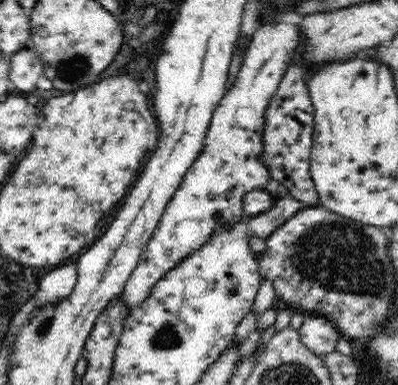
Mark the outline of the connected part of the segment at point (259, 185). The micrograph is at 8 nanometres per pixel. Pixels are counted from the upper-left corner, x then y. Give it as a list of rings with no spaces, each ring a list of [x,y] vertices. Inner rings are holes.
[[[283,23],[261,24],[248,43],[245,61],[215,108],[203,153],[191,165],[165,206],[142,260],[124,285],[122,303],[128,315],[151,297],[155,285],[171,269],[198,253],[219,229],[229,231],[233,225],[241,223],[245,217],[243,197],[253,190],[265,190],[271,183],[271,170],[263,162],[267,107],[283,79],[287,62],[298,53],[299,45],[301,38],[297,26]]]

